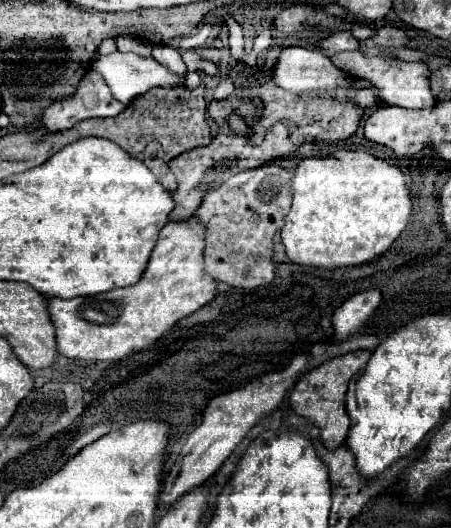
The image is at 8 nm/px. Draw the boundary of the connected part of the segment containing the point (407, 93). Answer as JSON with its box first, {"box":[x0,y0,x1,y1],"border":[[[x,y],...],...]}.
{"box":[326,52,434,108],"border":[[[340,52],[340,54],[326,54],[336,66],[342,70],[348,70],[350,74],[356,74],[368,82],[372,82],[380,94],[380,100],[394,106],[404,108],[432,108],[434,106],[434,94],[430,88],[430,66],[424,62],[402,62],[402,60],[382,60],[382,58],[370,58],[356,52]]]}

